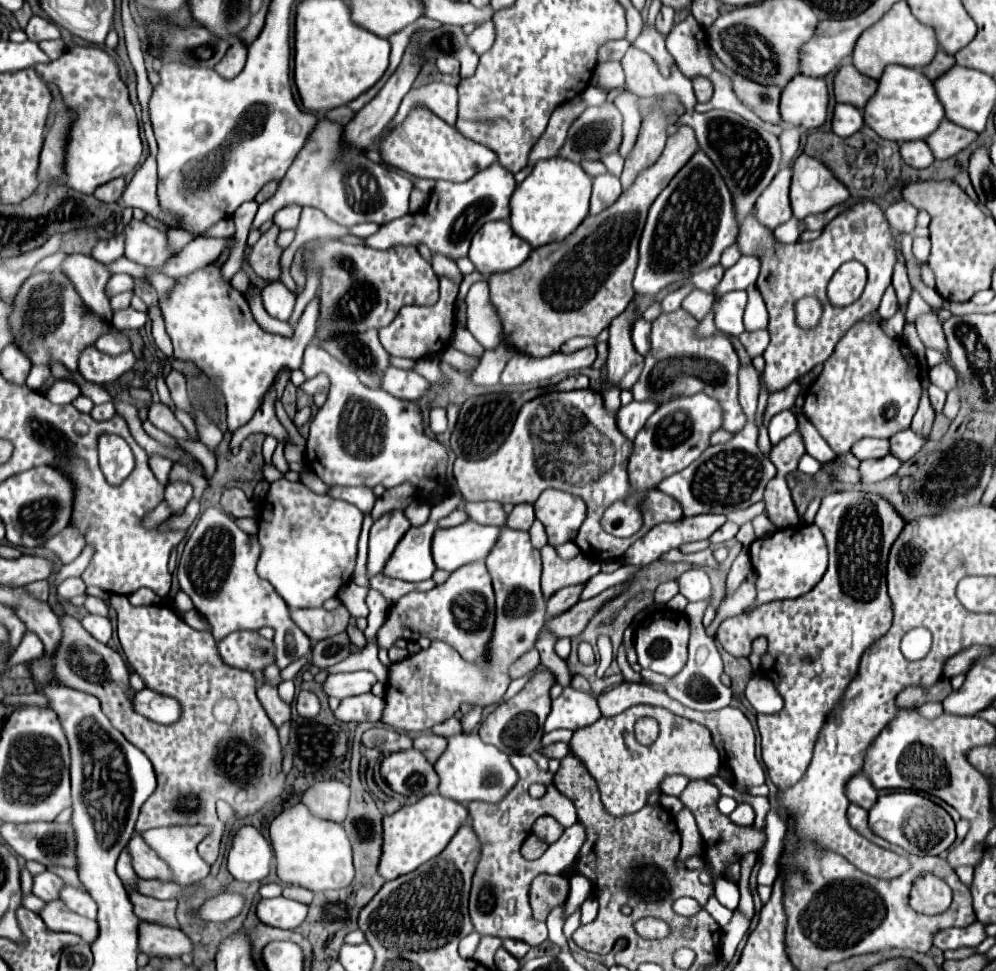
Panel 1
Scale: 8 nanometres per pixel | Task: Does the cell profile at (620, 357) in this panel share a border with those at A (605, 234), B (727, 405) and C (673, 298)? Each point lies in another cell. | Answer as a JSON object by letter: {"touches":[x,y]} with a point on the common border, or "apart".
{"A":{"touches":[620,314]},"B":{"touches":[640,372]},"C":"apart"}

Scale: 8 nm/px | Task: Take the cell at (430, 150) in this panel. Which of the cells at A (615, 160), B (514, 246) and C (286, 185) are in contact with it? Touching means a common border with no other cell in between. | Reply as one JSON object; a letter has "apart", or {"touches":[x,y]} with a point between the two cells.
{"A":"apart","B":"apart","C":{"touches":[391,166]}}

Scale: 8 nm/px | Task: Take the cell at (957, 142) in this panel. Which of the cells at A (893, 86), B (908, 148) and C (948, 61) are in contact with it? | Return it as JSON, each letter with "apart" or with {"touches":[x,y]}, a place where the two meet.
{"A":{"touches":[935,129]},"B":{"touches":[930,149]},"C":"apart"}

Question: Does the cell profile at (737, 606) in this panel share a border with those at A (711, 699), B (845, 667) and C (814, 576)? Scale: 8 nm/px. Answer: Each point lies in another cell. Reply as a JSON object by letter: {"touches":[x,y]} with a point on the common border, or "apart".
{"A":{"touches":[708,634]},"B":{"touches":[729,617]},"C":{"touches":[756,594]}}

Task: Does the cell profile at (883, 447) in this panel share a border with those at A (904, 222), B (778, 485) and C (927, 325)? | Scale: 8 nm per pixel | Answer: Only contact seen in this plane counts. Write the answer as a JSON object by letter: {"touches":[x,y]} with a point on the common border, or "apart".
{"A":"apart","B":"apart","C":"apart"}

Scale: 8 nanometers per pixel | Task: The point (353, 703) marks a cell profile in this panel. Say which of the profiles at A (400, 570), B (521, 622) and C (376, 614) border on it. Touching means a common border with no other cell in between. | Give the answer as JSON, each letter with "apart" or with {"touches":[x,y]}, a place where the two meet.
{"A":"apart","B":{"touches":[383,710]},"C":"apart"}

